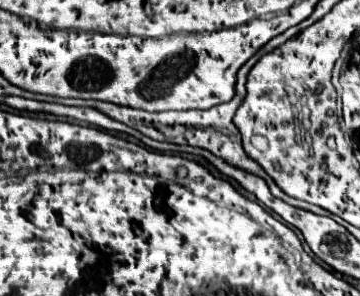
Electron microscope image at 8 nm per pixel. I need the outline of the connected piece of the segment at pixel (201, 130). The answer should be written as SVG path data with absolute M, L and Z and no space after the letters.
M239 79L237 85L237 95L225 103L225 105L217 105L211 107L207 111L167 111L167 113L147 113L147 111L139 111L139 109L131 109L131 107L121 107L115 103L105 103L105 101L83 101L83 99L65 99L65 105L89 105L93 109L99 109L101 113L105 113L111 119L117 119L137 131L141 131L143 135L155 139L155 141L171 141L177 145L193 145L193 147L201 147L211 151L213 155L225 159L227 163L241 167L253 175L259 175L263 179L267 179L267 173L261 171L261 165L255 163L253 159L249 159L241 147L241 135L237 131L237 127L233 125L233 115L235 109L241 105L245 97L245 83L243 79Z

